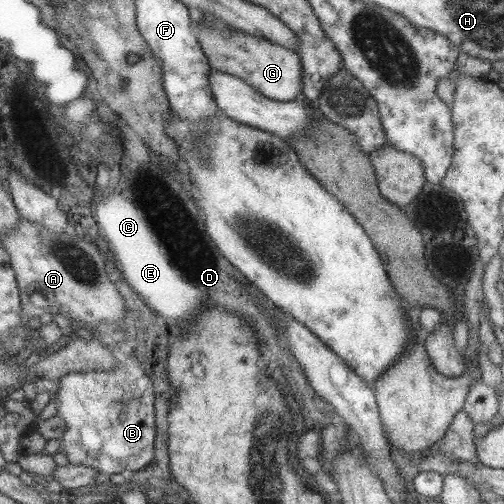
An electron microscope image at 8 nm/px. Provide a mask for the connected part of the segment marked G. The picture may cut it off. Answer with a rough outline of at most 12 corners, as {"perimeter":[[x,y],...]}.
{"perimeter":[[227,26],[191,30],[212,69],[270,100],[302,95],[295,51]]}

